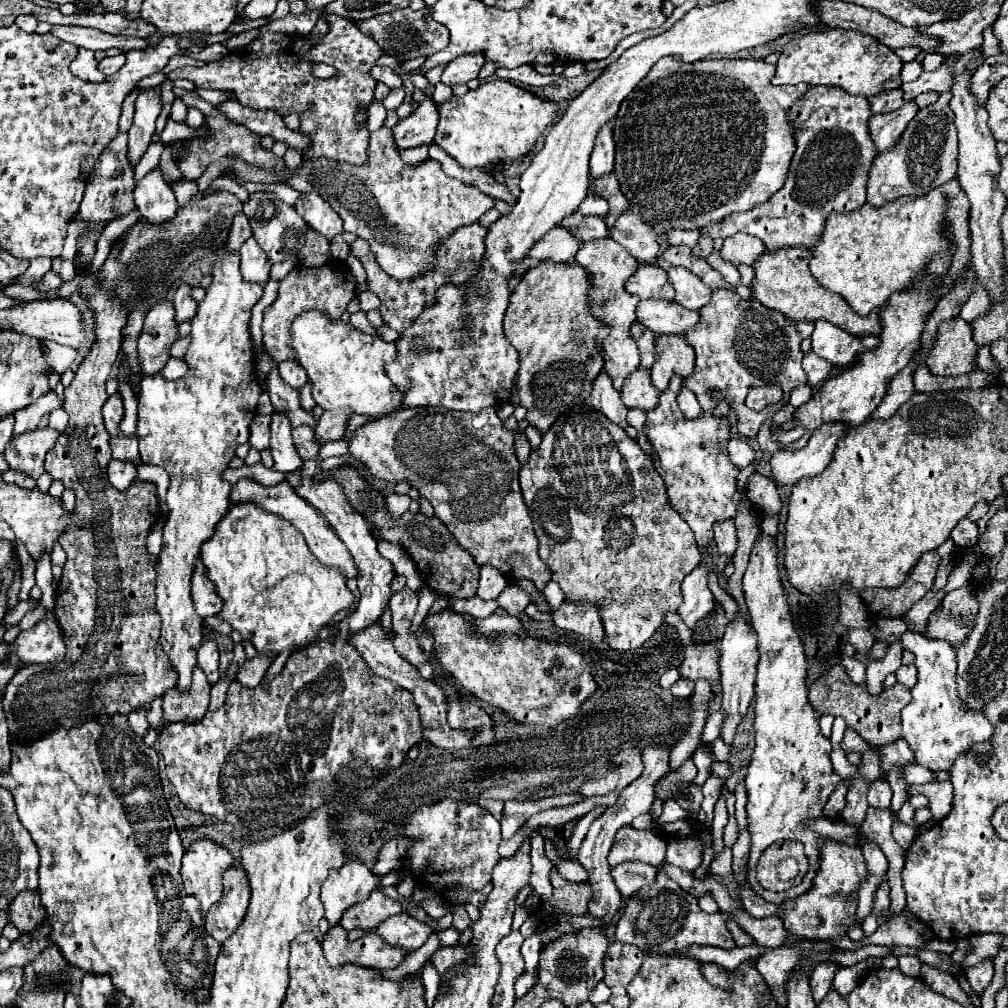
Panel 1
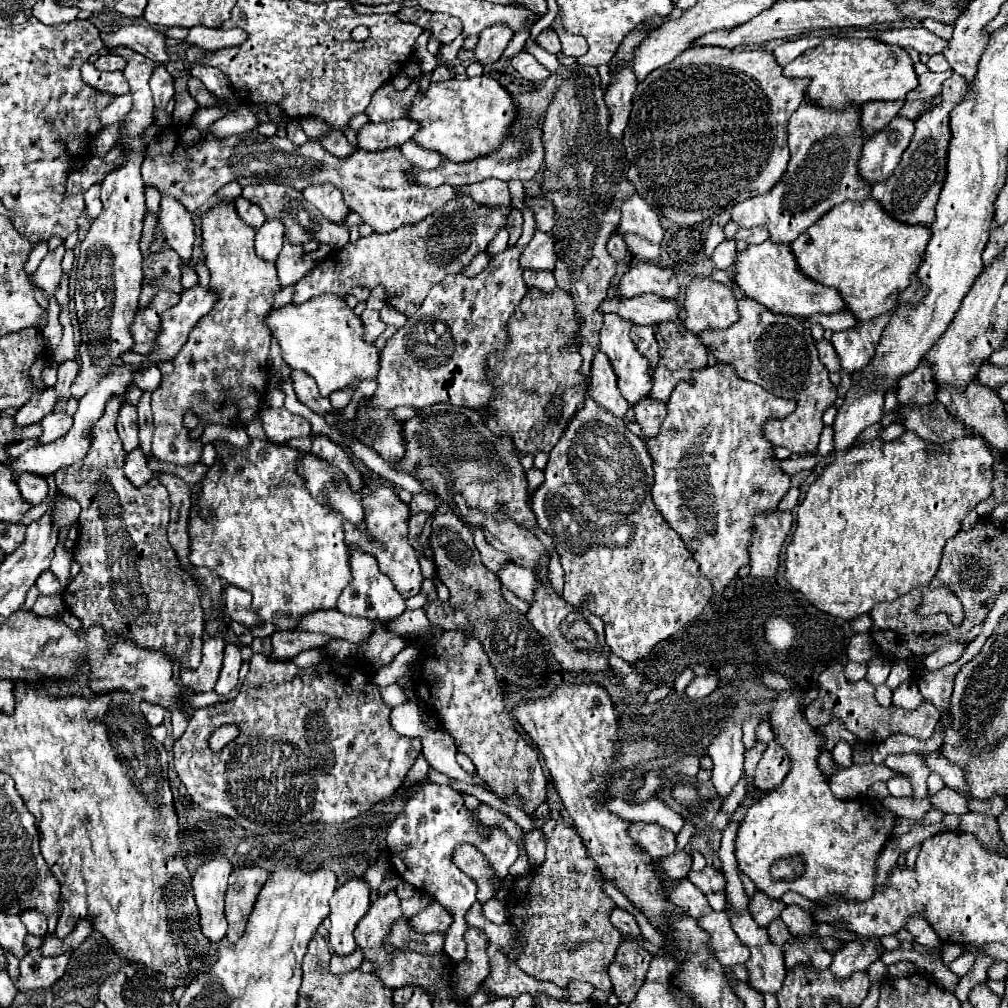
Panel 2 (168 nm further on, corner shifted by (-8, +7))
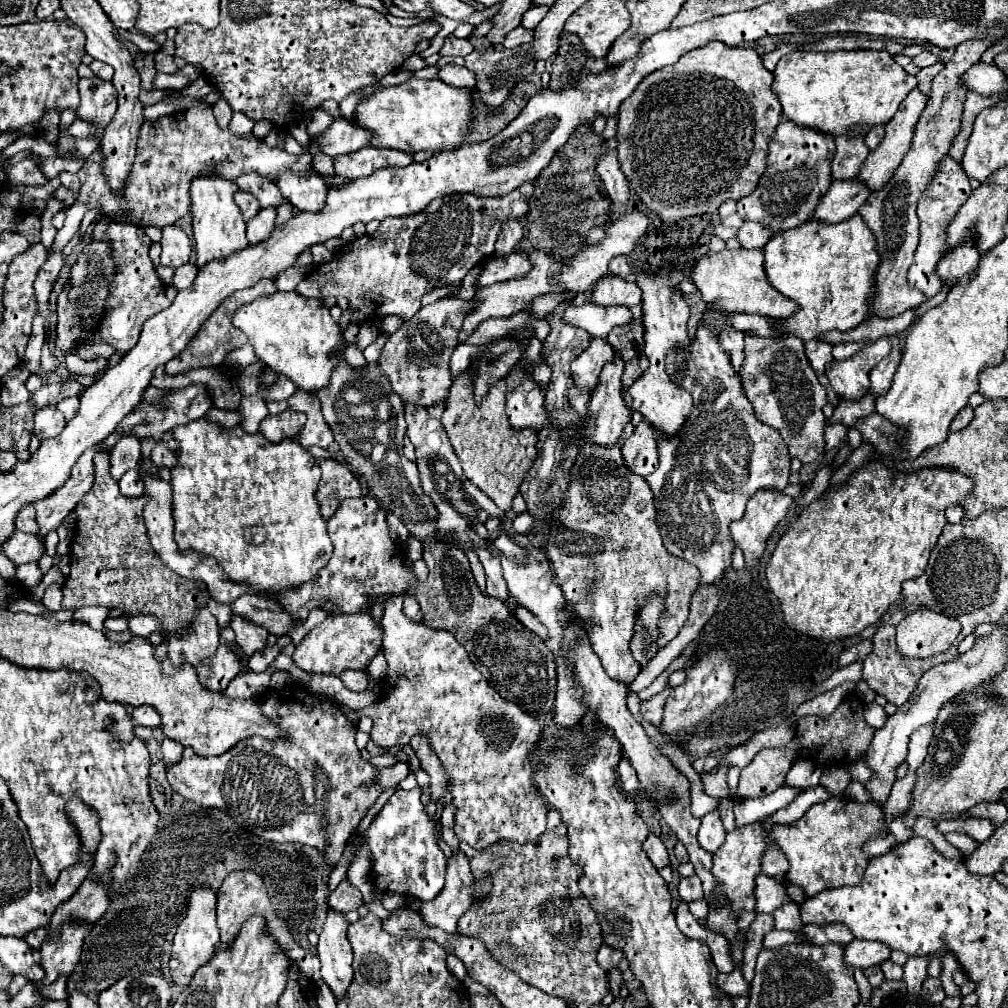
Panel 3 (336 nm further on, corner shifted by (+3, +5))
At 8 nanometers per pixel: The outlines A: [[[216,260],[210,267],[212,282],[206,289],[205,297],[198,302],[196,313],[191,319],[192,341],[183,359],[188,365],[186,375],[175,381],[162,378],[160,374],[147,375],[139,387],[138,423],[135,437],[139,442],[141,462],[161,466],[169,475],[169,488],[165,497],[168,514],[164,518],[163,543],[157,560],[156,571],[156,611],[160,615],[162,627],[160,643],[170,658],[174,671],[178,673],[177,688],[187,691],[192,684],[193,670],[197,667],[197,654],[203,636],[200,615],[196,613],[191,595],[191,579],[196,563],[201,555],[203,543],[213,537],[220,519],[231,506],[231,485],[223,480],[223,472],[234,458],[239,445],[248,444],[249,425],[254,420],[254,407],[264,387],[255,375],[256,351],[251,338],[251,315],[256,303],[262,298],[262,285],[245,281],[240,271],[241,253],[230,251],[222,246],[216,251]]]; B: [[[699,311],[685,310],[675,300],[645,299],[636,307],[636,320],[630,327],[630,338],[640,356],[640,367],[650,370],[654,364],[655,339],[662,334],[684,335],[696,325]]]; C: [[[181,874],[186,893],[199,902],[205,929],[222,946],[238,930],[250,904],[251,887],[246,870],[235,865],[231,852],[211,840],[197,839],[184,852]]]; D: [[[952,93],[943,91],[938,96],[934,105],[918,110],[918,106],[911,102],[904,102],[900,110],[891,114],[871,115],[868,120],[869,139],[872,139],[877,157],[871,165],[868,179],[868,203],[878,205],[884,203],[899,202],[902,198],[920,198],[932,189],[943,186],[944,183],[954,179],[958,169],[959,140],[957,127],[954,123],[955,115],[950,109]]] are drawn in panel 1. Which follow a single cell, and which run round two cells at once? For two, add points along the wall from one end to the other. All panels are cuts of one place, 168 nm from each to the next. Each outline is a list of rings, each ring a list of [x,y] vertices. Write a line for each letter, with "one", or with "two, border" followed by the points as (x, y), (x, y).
A: one
B: two, border (635, 322), (649, 329), (656, 336)
C: two, border (234, 865), (230, 866), (222, 874), (221, 897), (204, 918)
D: two, border (919, 110), (906, 125), (897, 143), (890, 149), (877, 154)

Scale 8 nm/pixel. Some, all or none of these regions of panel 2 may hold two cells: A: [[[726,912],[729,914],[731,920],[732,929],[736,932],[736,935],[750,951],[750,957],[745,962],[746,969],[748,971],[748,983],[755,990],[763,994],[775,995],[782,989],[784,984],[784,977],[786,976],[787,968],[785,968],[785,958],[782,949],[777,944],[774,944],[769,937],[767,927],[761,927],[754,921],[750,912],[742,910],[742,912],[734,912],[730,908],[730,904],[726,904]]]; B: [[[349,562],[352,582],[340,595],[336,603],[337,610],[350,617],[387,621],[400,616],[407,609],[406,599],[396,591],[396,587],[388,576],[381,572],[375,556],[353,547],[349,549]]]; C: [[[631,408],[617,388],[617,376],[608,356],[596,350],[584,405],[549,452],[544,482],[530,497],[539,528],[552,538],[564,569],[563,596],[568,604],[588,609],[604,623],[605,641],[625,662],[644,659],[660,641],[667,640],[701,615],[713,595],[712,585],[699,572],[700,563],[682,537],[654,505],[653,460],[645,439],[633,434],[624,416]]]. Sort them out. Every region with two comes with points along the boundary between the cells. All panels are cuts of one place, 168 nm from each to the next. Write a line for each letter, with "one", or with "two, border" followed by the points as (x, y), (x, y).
A: one
B: one
C: two, border (587, 395), (605, 409), (622, 419)

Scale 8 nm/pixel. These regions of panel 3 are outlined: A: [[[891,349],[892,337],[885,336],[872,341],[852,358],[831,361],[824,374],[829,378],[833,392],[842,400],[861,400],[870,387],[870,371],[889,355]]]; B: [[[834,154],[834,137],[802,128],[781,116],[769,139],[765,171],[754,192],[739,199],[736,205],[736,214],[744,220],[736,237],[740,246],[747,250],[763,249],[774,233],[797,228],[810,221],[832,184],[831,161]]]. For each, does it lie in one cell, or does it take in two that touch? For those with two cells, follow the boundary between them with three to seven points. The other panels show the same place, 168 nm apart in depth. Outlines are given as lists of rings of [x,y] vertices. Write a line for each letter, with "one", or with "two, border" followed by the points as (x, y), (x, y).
A: one
B: two, border (744, 221), (758, 221), (762, 225), (766, 225), (773, 233)

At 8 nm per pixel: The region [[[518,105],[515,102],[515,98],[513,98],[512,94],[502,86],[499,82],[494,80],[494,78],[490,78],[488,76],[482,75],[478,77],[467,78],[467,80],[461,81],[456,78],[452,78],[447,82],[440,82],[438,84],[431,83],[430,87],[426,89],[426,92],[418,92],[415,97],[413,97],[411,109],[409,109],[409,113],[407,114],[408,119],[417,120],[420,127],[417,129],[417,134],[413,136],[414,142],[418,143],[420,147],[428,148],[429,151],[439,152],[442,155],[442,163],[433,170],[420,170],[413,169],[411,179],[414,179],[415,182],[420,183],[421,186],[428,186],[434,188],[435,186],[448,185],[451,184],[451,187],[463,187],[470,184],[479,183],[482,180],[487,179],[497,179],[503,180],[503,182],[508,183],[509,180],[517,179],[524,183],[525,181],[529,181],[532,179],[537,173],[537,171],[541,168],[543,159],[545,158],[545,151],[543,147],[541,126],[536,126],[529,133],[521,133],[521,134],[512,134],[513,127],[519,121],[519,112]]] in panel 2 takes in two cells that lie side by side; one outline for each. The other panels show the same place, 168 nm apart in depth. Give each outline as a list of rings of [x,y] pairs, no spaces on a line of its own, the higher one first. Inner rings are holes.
[[[482,75],[464,81],[452,78],[447,82],[431,83],[426,92],[419,91],[413,97],[407,117],[420,125],[413,136],[420,147],[439,152],[443,159],[451,162],[463,163],[488,156],[500,148],[519,121],[517,110],[512,94],[494,78]]]
[[[541,126],[534,127],[527,134],[511,134],[502,141],[500,148],[497,148],[492,154],[488,154],[488,156],[481,156],[476,160],[463,163],[454,163],[442,159],[442,163],[436,169],[428,171],[413,169],[411,179],[420,183],[421,186],[431,188],[448,184],[451,184],[451,187],[463,187],[487,179],[503,180],[506,183],[509,180],[517,179],[524,183],[535,176],[534,174],[541,168],[545,158],[542,134]]]

